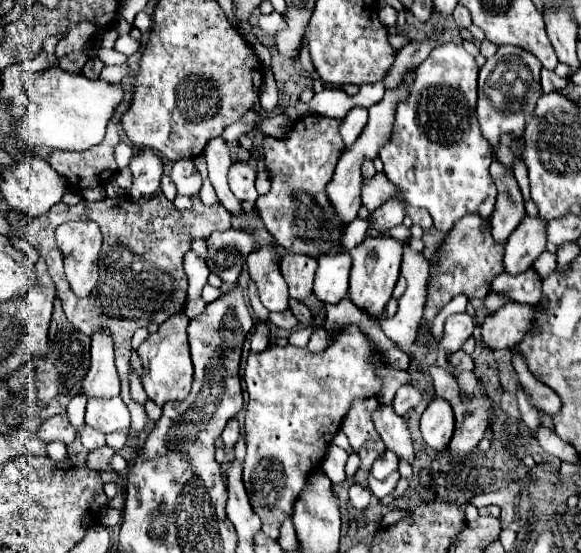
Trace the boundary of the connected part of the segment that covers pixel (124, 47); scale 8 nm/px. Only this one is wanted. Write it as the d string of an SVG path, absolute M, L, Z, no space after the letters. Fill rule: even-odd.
M121 35L119 39L117 39L117 43L115 43L115 49L119 51L119 53L123 53L123 55L133 55L137 49L139 49L139 43L135 41L135 39L131 39L129 35Z

